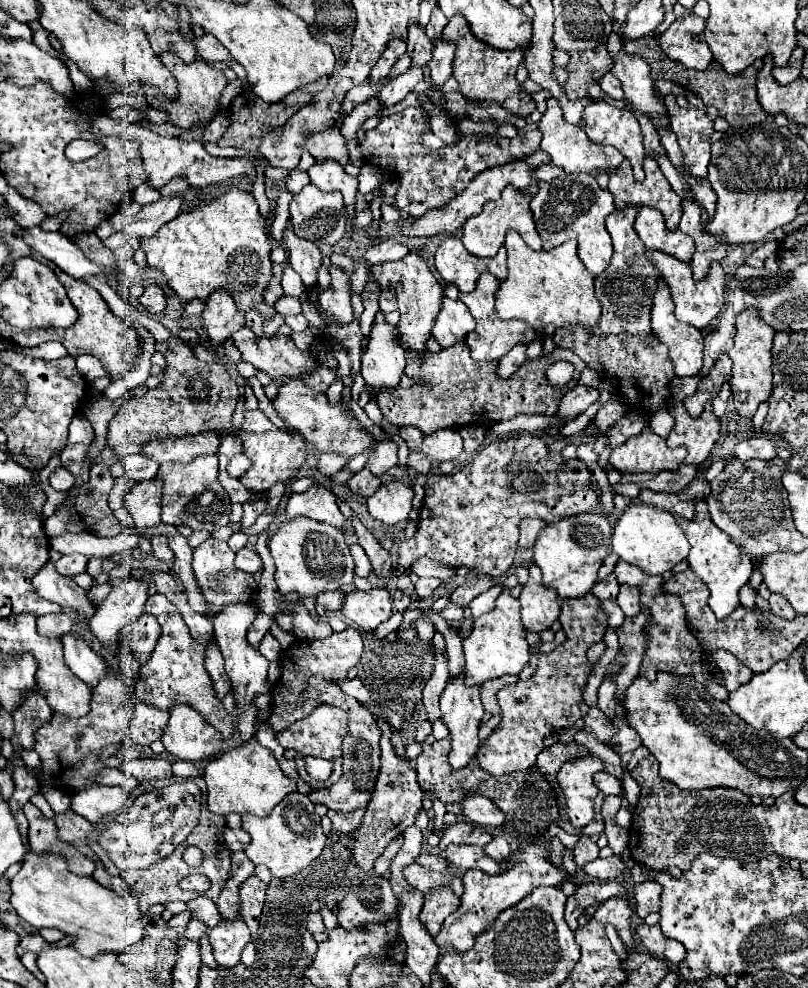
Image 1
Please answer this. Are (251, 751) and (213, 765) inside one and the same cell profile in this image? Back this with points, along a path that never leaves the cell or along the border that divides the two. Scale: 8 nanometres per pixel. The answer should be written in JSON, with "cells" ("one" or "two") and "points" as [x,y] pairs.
{"cells":"one","points":[[233,764]]}

